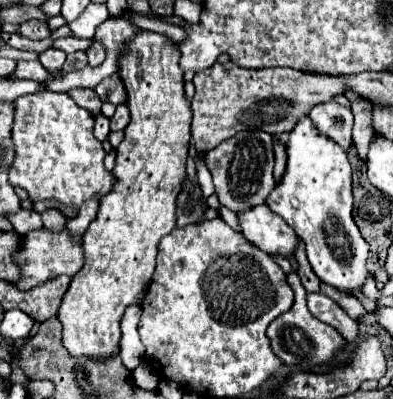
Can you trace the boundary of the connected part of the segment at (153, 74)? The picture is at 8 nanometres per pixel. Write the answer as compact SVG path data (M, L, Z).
M145 31L127 45L127 57L123 57L123 65L119 65L119 69L127 89L127 103L131 105L131 123L125 127L125 139L117 147L113 167L119 185L103 197L97 217L83 235L85 265L71 279L57 315L63 325L63 347L73 357L91 357L97 361L119 355L121 317L129 305L141 303L149 289L147 285L151 283L151 275L155 271L159 239L175 227L175 197L185 177L185 161L191 141L191 107L183 95L183 71L179 69L179 51L175 49L175 43L171 43L165 35Z

